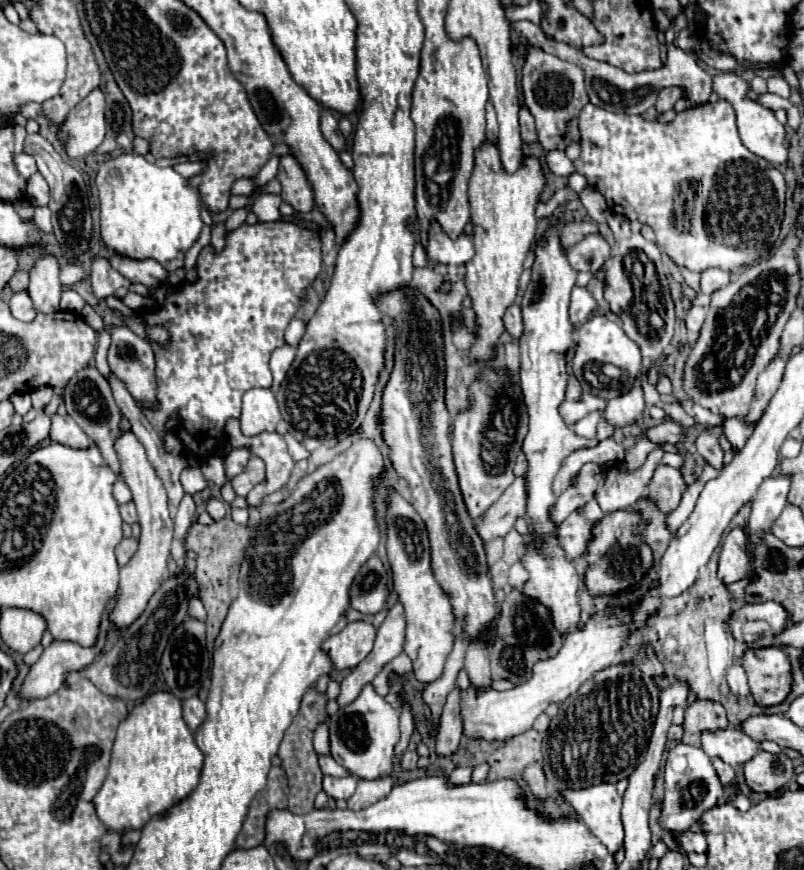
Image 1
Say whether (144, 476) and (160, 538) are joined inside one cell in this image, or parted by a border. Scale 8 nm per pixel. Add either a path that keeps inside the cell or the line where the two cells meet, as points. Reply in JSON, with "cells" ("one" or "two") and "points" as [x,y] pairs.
{"cells":"one","points":[[149,537]]}

